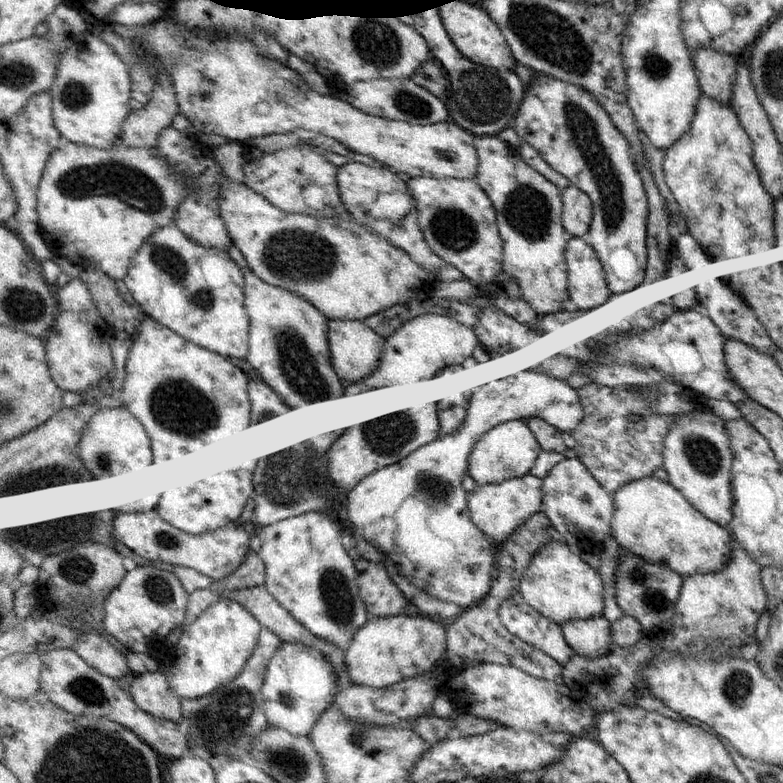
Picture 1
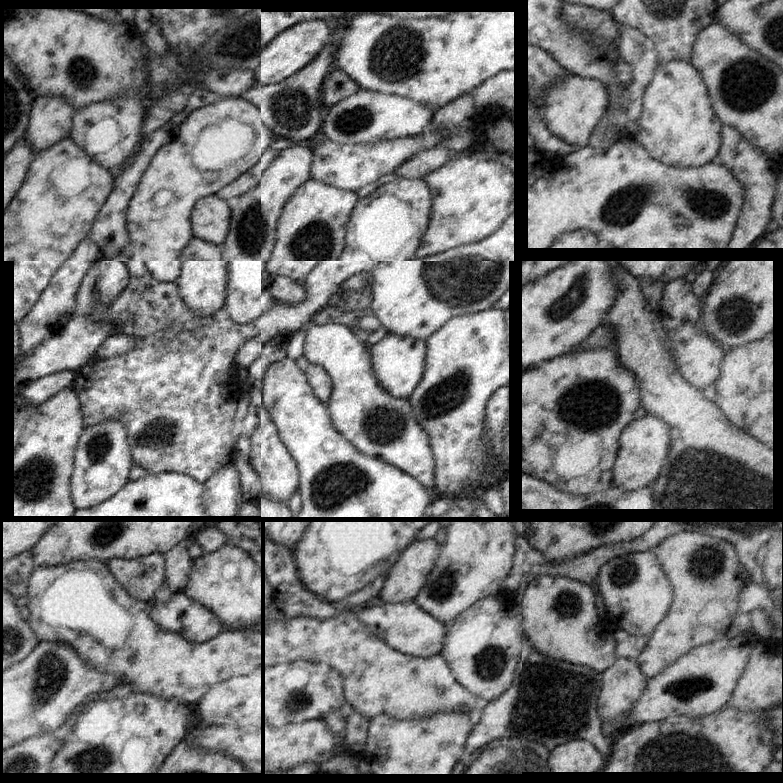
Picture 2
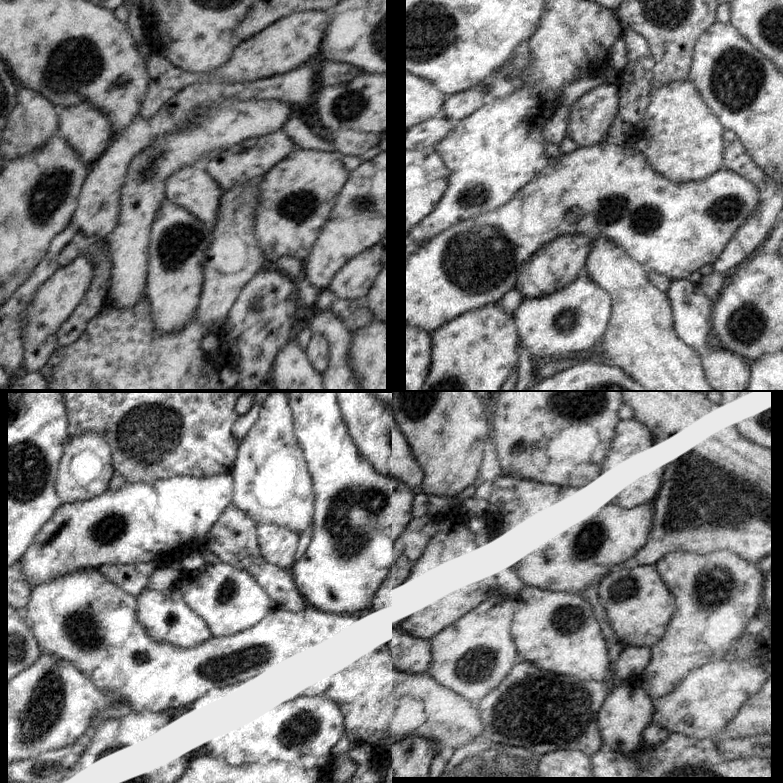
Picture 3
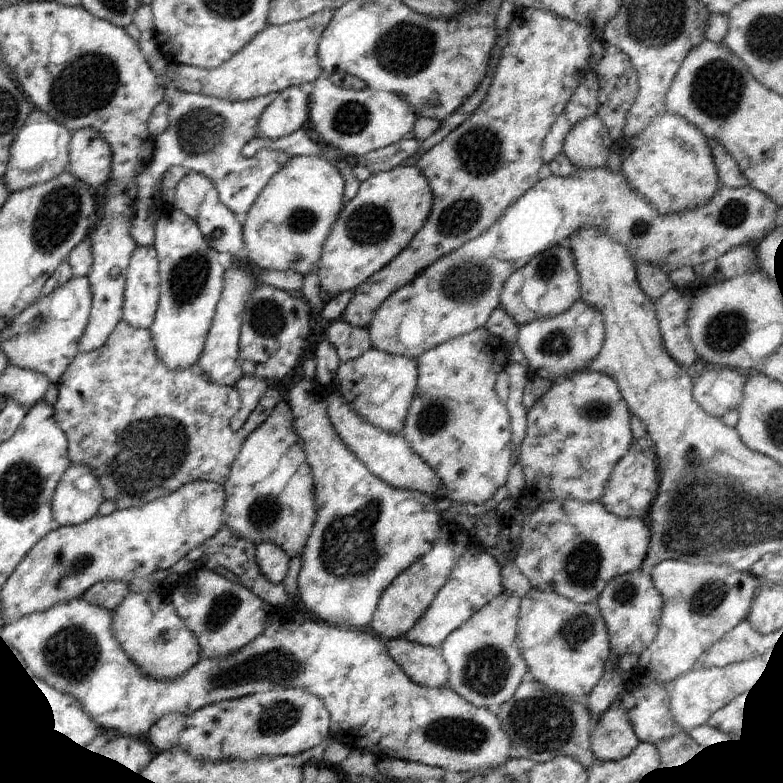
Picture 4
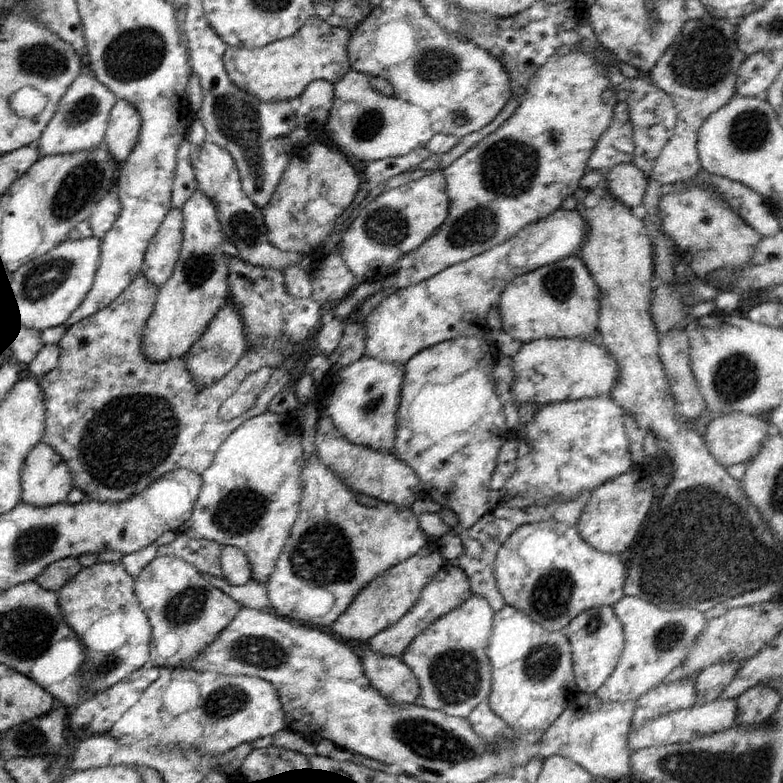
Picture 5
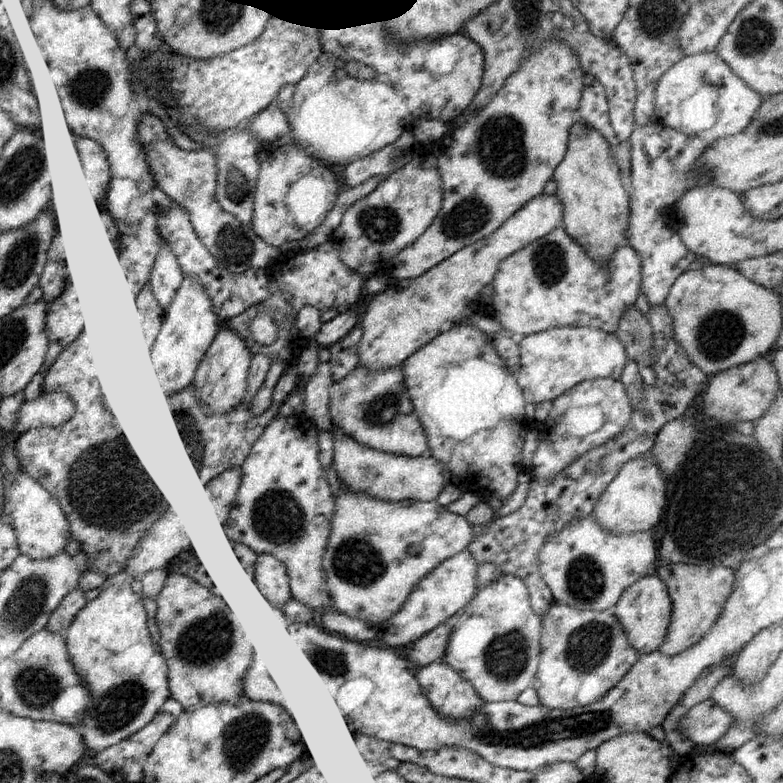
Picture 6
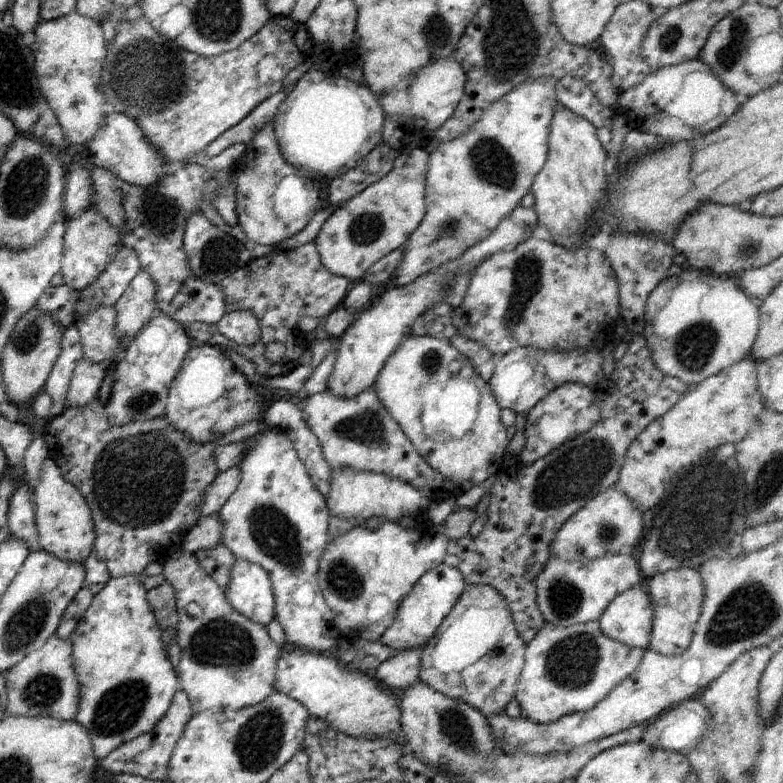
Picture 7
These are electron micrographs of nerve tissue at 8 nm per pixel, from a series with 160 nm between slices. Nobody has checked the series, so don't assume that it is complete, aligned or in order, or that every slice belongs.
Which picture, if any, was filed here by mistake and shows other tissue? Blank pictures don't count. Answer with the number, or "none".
none

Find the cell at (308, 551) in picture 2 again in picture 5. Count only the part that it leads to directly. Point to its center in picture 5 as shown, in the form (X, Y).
(338, 548)

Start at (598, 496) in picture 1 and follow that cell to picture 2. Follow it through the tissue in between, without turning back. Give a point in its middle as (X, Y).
(222, 493)

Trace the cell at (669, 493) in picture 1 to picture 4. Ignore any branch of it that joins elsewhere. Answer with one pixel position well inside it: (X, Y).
(125, 545)

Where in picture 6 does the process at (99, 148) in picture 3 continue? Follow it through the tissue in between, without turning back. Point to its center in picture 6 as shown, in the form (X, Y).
(95, 172)

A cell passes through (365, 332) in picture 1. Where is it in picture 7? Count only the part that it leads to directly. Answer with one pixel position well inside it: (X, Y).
(358, 433)

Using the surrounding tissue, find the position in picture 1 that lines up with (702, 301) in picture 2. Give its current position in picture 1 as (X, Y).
(62, 294)

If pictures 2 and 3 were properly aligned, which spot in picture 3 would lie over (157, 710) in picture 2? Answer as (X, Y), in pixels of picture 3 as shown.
(159, 709)

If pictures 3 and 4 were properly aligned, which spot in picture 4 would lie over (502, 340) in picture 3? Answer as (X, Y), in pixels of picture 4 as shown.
(500, 356)

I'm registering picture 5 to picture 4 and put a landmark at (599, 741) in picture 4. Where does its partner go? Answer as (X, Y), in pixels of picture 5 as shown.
(549, 766)

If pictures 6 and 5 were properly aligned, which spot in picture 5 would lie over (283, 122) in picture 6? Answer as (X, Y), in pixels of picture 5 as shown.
(306, 118)

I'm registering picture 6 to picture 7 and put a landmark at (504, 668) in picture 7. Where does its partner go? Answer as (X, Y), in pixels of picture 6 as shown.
(518, 662)

